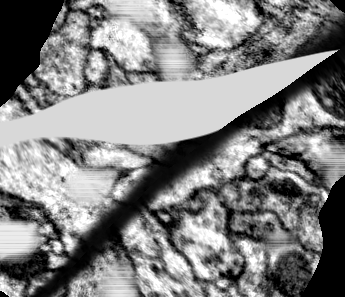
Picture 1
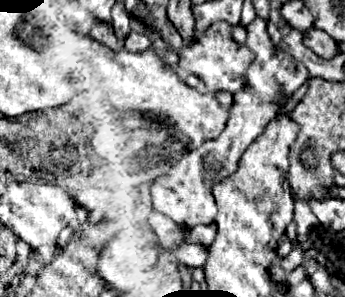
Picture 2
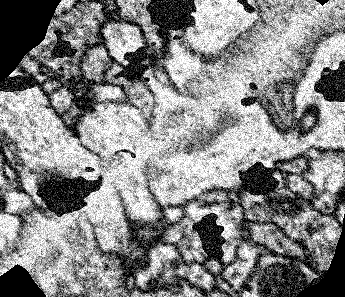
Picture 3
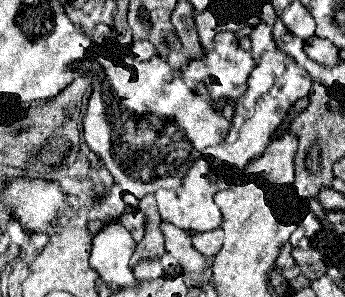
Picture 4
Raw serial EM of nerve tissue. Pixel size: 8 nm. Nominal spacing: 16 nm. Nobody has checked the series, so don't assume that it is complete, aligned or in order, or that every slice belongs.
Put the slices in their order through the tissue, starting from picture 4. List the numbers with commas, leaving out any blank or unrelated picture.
4, 1, 2, 3

